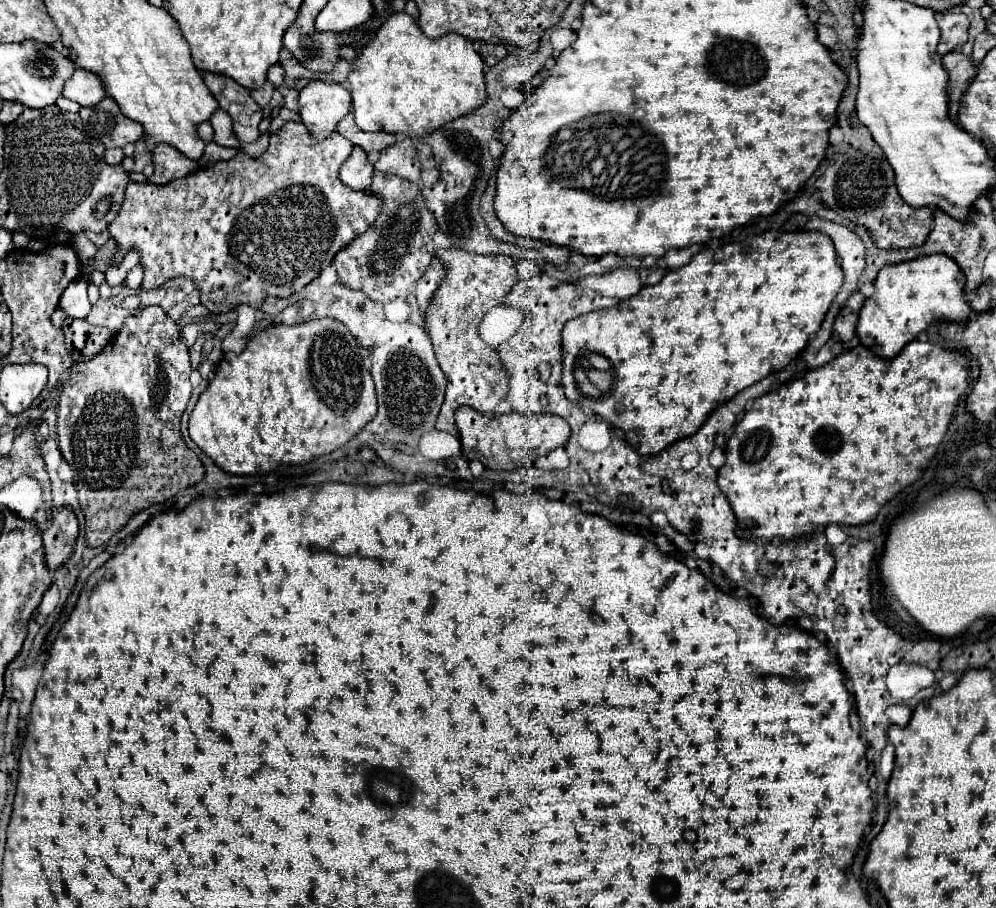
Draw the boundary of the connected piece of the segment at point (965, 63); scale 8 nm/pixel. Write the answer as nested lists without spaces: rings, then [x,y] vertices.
[[[953,50],[951,54],[945,54],[943,56],[943,66],[951,74],[951,80],[949,80],[949,116],[951,116],[953,122],[957,122],[957,112],[959,112],[961,98],[967,92],[969,84],[975,80],[977,66],[973,64],[973,60],[969,56],[961,54],[959,50]]]

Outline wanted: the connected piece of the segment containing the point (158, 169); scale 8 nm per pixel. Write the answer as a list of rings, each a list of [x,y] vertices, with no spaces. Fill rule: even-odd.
[[[159,144],[155,148],[153,166],[155,166],[155,172],[153,172],[153,176],[147,178],[147,182],[157,184],[157,186],[165,186],[179,176],[189,176],[191,172],[195,172],[199,168],[197,162],[175,152],[175,148],[169,148],[169,144]]]

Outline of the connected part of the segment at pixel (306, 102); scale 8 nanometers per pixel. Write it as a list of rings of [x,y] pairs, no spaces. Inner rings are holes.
[[[309,82],[299,96],[299,116],[315,140],[325,140],[351,112],[351,94],[341,84]]]

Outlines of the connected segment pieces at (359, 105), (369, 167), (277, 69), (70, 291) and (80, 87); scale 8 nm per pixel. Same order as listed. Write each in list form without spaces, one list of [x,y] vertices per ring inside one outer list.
[[[405,12],[391,14],[389,20],[377,32],[373,32],[371,42],[359,52],[353,68],[355,70],[349,74],[353,114],[357,126],[365,132],[391,132],[405,134],[407,138],[427,136],[427,132],[433,132],[435,128],[441,128],[443,124],[457,120],[459,116],[471,114],[487,100],[485,62],[473,50],[471,40],[457,34],[445,34],[435,40],[427,38],[417,28],[417,22]]]
[[[355,146],[351,156],[339,168],[341,182],[353,190],[369,190],[371,176],[373,176],[373,164],[367,160],[365,150]]]
[[[279,63],[269,68],[267,73],[267,79],[275,86],[275,88],[282,84],[284,76],[285,72]]]
[[[75,280],[67,286],[67,290],[61,296],[59,308],[65,310],[65,314],[69,318],[77,318],[77,320],[85,320],[91,312],[91,302],[87,298],[87,284],[85,280]]]
[[[77,68],[73,76],[67,80],[61,92],[65,98],[77,102],[79,106],[95,106],[99,100],[105,98],[105,88],[99,80],[99,76],[93,76],[91,72]]]

